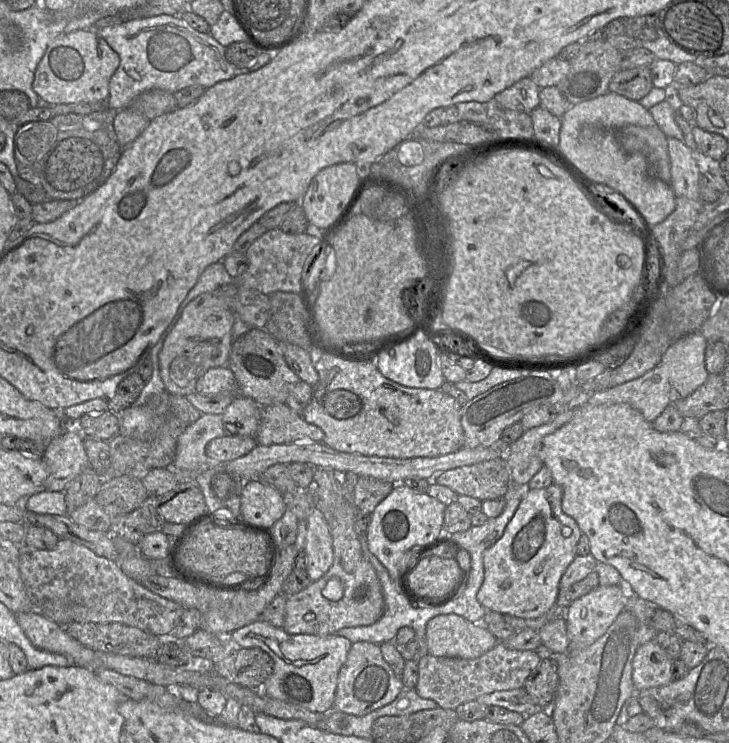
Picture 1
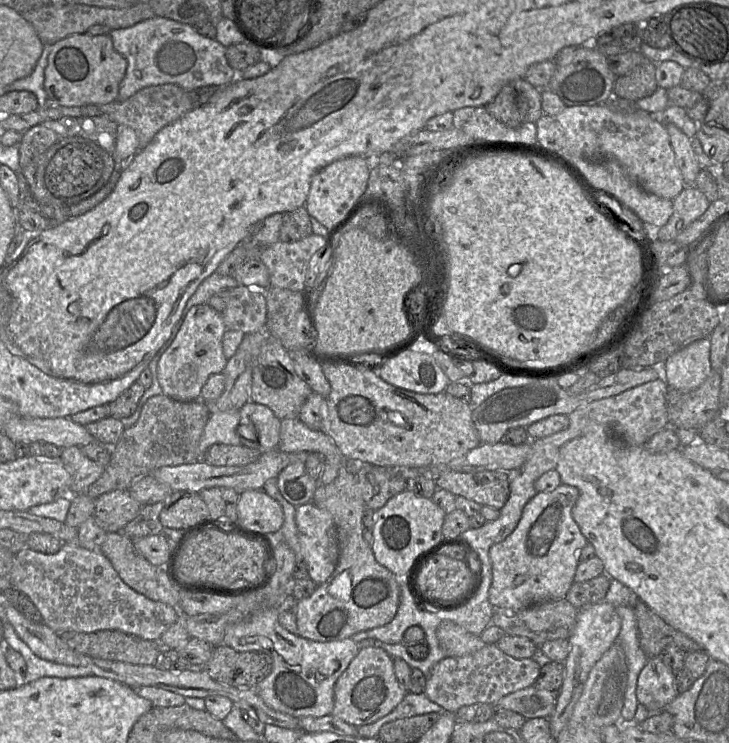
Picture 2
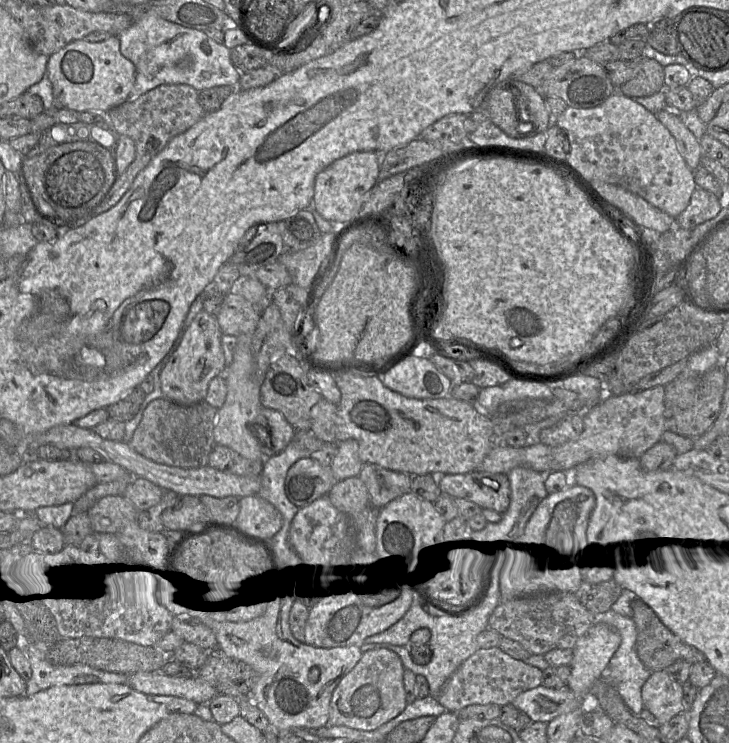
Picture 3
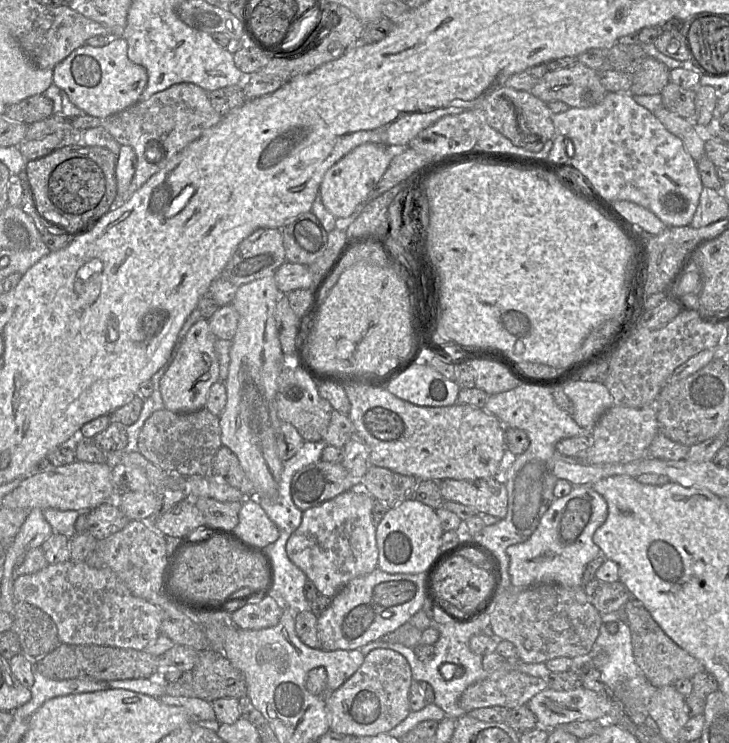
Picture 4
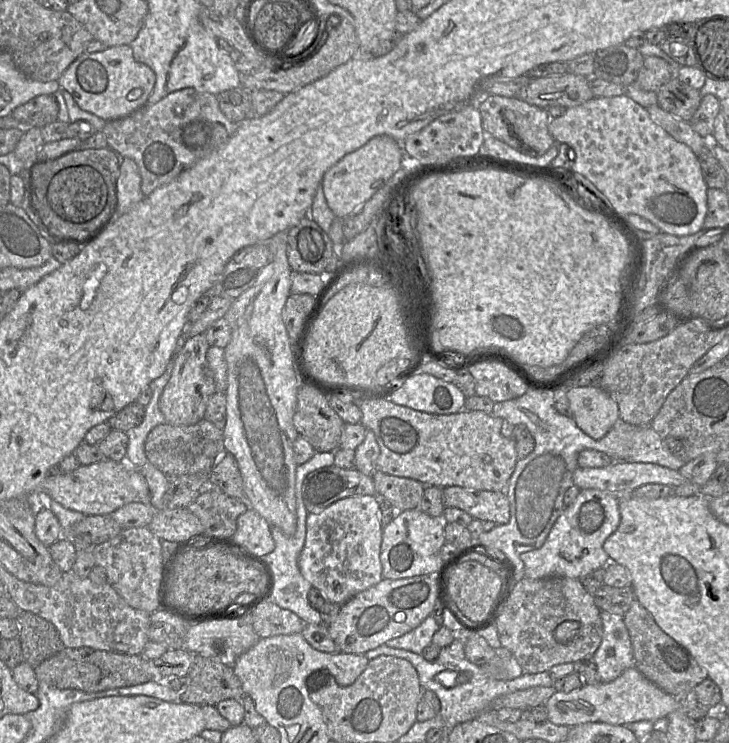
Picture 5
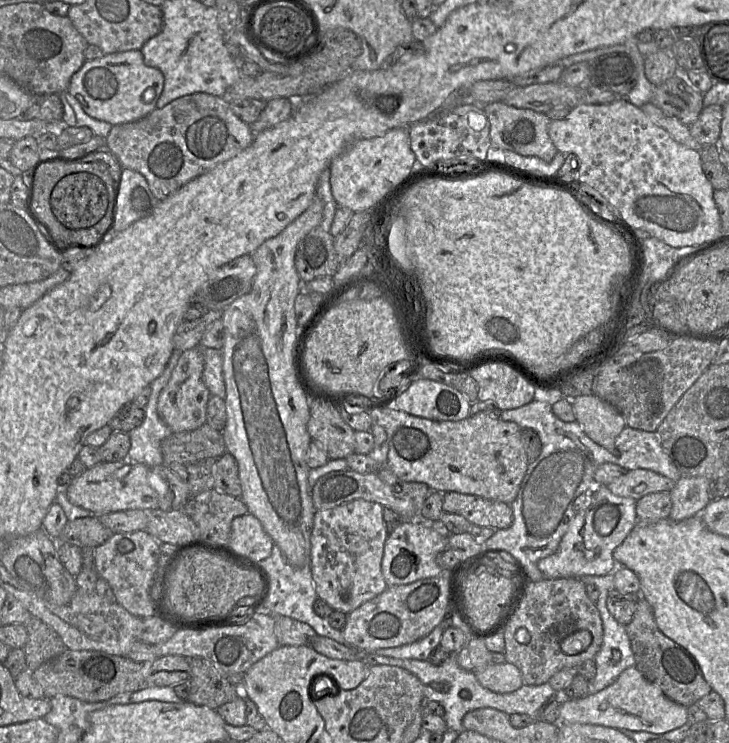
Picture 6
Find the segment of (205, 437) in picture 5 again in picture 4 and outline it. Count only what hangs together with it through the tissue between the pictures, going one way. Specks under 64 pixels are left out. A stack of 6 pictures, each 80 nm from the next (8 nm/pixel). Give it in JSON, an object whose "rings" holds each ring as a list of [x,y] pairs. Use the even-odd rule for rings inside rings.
{"rings":[[[206,407],[191,413],[157,410],[143,424],[138,451],[159,468],[184,477],[210,475],[212,461],[222,446],[219,417]]]}

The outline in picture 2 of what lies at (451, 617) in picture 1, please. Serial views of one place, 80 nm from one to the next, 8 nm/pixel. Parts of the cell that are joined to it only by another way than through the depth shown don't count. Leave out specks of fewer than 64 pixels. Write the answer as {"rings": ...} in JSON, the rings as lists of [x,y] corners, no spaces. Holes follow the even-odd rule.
{"rings":[[[451,620],[442,621],[436,631],[439,645],[446,657],[461,657],[485,646],[481,637],[468,632]]]}

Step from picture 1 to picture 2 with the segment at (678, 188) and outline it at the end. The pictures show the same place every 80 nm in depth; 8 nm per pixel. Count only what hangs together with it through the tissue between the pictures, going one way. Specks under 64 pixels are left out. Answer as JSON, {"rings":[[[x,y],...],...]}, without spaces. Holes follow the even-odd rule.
{"rings":[[[667,123],[665,126],[675,154],[676,165],[682,174],[685,185],[695,186],[700,167],[690,138],[674,124]]]}

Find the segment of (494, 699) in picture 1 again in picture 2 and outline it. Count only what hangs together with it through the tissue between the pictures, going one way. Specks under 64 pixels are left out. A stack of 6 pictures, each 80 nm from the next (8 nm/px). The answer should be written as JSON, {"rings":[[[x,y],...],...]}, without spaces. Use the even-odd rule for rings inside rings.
{"rings":[[[530,686],[500,699],[496,705],[517,712],[527,720],[550,718],[557,703],[557,693]]]}

